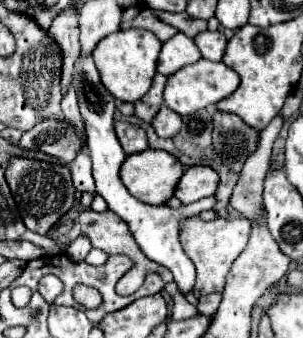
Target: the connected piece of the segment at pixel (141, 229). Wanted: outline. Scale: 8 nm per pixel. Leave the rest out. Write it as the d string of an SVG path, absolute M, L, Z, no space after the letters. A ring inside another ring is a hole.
M79 56L75 60L75 68L73 68L73 86L79 98L79 112L83 116L85 122L85 132L87 132L87 148L89 148L89 156L93 160L93 178L95 178L95 186L97 186L97 194L101 194L105 198L105 202L109 204L109 208L119 214L131 228L137 244L141 246L141 250L145 252L145 256L165 268L171 270L175 284L179 288L179 292L183 296L187 296L189 292L193 292L195 286L195 266L191 262L191 258L183 258L183 246L179 242L179 224L191 216L197 216L200 212L211 210L216 204L215 195L203 198L192 204L181 206L179 210L173 210L169 206L149 206L143 204L141 200L133 198L127 188L123 186L121 178L119 178L119 168L121 162L125 160L125 152L115 136L113 130L113 112L115 112L115 98L105 90L105 86L99 80L99 72L95 68L93 56ZM159 240L163 240L163 244L157 244ZM165 246L165 248L159 248Z

